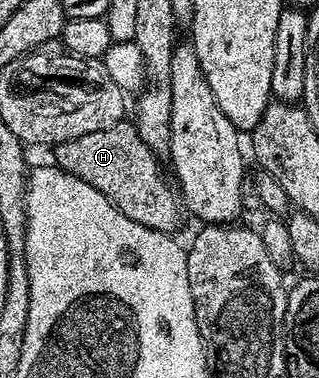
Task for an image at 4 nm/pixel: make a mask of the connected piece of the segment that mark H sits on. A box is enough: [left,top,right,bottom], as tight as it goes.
[54,120,182,235]

